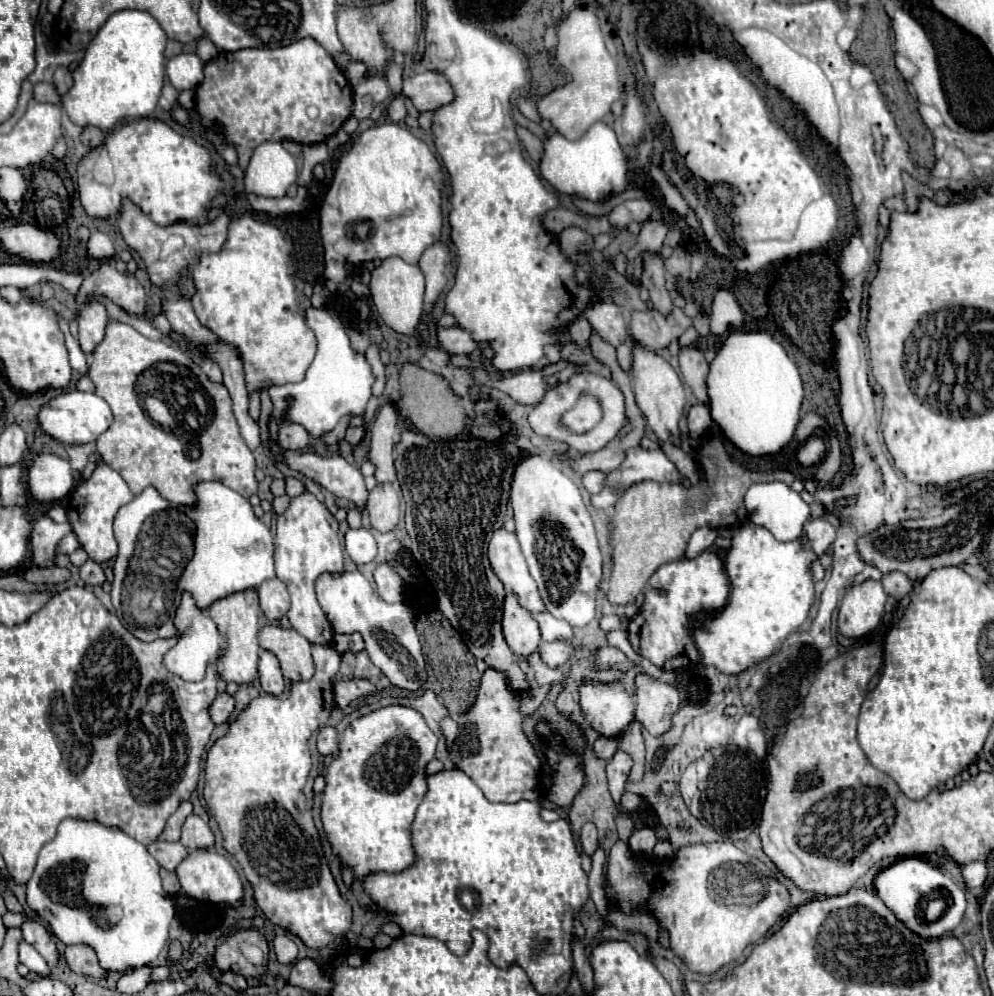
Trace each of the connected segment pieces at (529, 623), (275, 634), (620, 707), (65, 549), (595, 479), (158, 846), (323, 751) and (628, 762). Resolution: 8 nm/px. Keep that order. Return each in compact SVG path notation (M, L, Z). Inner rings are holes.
M506 591L502 631L510 649L520 657L530 657L538 649L538 623L524 607L518 605L518 599L512 591Z
M264 625L258 631L260 647L274 653L280 661L282 675L290 681L310 679L314 675L310 641L296 629L284 629L280 625Z
M584 681L578 693L582 715L600 737L620 737L634 719L634 699L620 681Z
M70 533L70 535L66 535L64 539L62 539L62 543L58 545L58 553L74 553L74 549L78 549L80 547L80 543L78 543L78 539L76 539L76 535L74 533Z
M588 471L584 477L582 477L582 485L586 487L588 493L600 493L604 489L604 479L606 479L606 473L602 471Z
M156 839L154 843L148 845L150 855L160 863L160 867L168 869L168 871L176 871L176 867L188 857L188 847L184 847L182 843L166 843Z
M324 727L318 733L316 747L318 747L318 753L320 755L336 755L336 751L338 751L338 735L336 735L336 729L334 727Z
M618 749L616 755L608 761L608 783L610 783L610 793L616 807L620 810L620 799L625 792L625 781L628 779L628 773L632 769L632 757Z

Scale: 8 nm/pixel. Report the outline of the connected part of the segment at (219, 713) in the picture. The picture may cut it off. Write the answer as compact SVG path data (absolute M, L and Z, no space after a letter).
M222 693L214 699L214 703L210 705L210 717L214 723L224 723L228 721L230 713L234 711L234 699L228 693Z

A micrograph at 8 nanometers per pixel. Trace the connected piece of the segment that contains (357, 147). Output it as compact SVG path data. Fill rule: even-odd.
M386 123L372 127L360 135L348 153L342 155L332 185L324 197L320 209L320 235L324 243L324 279L332 293L344 293L350 287L350 277L344 263L362 263L386 257L400 257L406 263L418 263L422 253L440 239L442 231L442 211L440 211L440 191L442 191L442 171L426 147L424 141L416 139L408 129Z

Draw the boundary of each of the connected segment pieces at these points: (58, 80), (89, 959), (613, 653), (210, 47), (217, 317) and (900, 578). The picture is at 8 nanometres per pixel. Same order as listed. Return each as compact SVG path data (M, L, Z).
M60 67L56 73L54 73L54 85L56 85L56 91L60 95L64 95L70 87L72 87L72 73L66 69L66 67Z
M68 945L64 957L74 973L82 973L94 979L102 979L108 973L104 967L100 967L96 951L90 945Z
M602 647L596 651L596 667L616 667L626 671L630 667L630 657L616 647Z
M206 37L201 38L197 44L197 55L201 61L207 63L219 54L215 45Z
M242 215L230 223L224 249L214 255L202 255L200 265L192 271L196 285L196 295L192 297L194 311L198 319L202 319L202 323L206 323L206 327L210 327L216 335L222 335L222 339L230 339L230 343L242 347L242 355L246 355L246 383L250 389L270 387L270 383L302 381L316 355L316 337L310 327L306 327L306 321L302 319L298 307L292 281L294 263L290 251L290 237L276 225L256 221L250 215Z
M886 573L882 575L882 585L884 585L884 591L888 595L892 595L894 599L902 599L904 595L910 593L910 587L912 587L912 581L904 575L904 573Z

